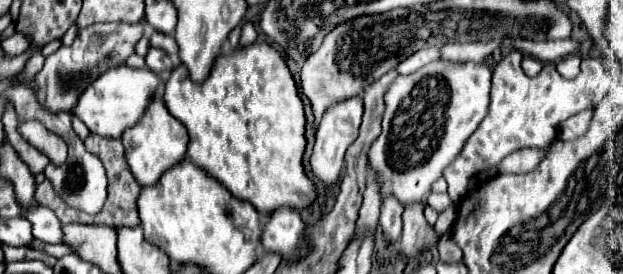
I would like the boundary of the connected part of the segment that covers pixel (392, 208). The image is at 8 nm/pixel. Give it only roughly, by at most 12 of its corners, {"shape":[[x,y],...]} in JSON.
{"shape":[[392,197],[382,205],[380,227],[388,245],[400,239],[402,211]]}

